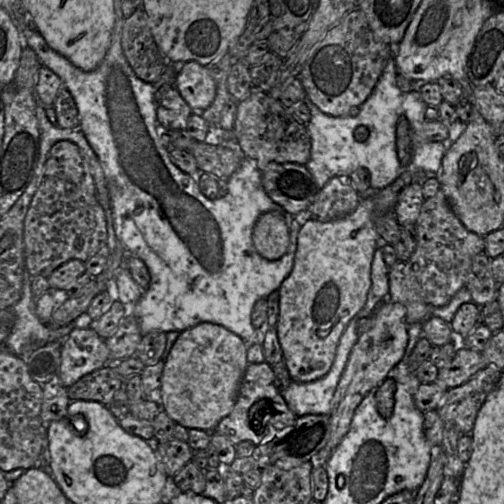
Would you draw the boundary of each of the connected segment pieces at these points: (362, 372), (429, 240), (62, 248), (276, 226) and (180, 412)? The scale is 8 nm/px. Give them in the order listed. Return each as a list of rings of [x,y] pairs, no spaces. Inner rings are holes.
[[[388,296],[373,310],[374,321],[369,330],[361,333],[352,347],[346,366],[331,401],[330,436],[327,444],[310,459],[313,468],[325,467],[329,458],[347,434],[355,409],[363,398],[374,391],[388,376],[389,371],[401,360],[407,345],[406,308],[391,302]]]
[[[440,189],[424,200],[414,226],[417,244],[407,262],[421,287],[423,300],[431,306],[443,306],[465,286],[472,258],[484,251],[484,238],[463,226]]]
[[[71,141],[56,142],[48,153],[42,182],[24,219],[23,240],[27,271],[32,277],[40,275],[47,278],[63,263],[71,259],[85,262],[107,244],[107,222],[104,210],[96,198],[95,183],[87,157]]]
[[[267,211],[259,215],[252,231],[252,242],[257,253],[264,259],[281,258],[290,243],[289,227],[284,214]]]
[[[210,322],[180,332],[162,374],[160,392],[167,414],[187,429],[212,433],[234,408],[248,366],[248,345],[227,328]]]

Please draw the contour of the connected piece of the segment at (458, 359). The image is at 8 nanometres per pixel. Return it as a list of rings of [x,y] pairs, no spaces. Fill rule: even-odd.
[[[464,347],[455,352],[448,366],[438,369],[435,382],[448,389],[455,388],[465,383],[484,367],[486,365],[481,353]]]

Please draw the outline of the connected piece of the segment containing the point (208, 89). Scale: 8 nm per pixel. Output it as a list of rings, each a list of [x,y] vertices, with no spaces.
[[[194,61],[184,63],[176,76],[176,88],[193,112],[203,112],[216,95],[216,84],[209,69]]]

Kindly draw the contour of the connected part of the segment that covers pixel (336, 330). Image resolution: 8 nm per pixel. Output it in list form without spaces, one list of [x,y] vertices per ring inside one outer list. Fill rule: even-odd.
[[[405,171],[384,188],[369,187],[360,193],[358,205],[346,216],[330,221],[309,219],[301,226],[292,271],[278,288],[279,314],[275,326],[283,359],[292,381],[311,382],[325,376],[330,370],[340,337],[351,318],[366,303],[371,288],[370,269],[378,236],[374,218],[377,215],[394,211],[400,191],[411,183],[410,172]]]

